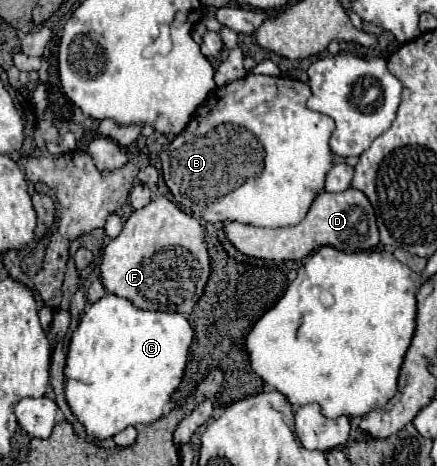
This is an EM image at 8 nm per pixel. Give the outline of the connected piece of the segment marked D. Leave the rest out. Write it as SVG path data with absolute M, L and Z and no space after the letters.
M347 188L339 194L321 190L313 200L307 216L295 226L255 228L239 222L225 222L225 234L241 254L263 260L299 260L321 246L335 246L337 250L345 252L361 252L379 244L375 212L367 196L355 188Z

